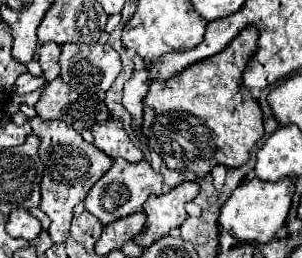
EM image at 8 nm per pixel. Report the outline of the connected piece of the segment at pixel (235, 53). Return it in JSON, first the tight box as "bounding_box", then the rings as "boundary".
{"bounding_box":[143,29,265,177],"boundary":[[[243,29],[221,53],[195,63],[171,81],[153,81],[145,103],[143,133],[149,147],[159,153],[169,169],[193,171],[205,177],[215,165],[241,167],[249,161],[251,147],[265,135],[259,105],[245,89],[241,75],[257,51],[259,31]]]}

